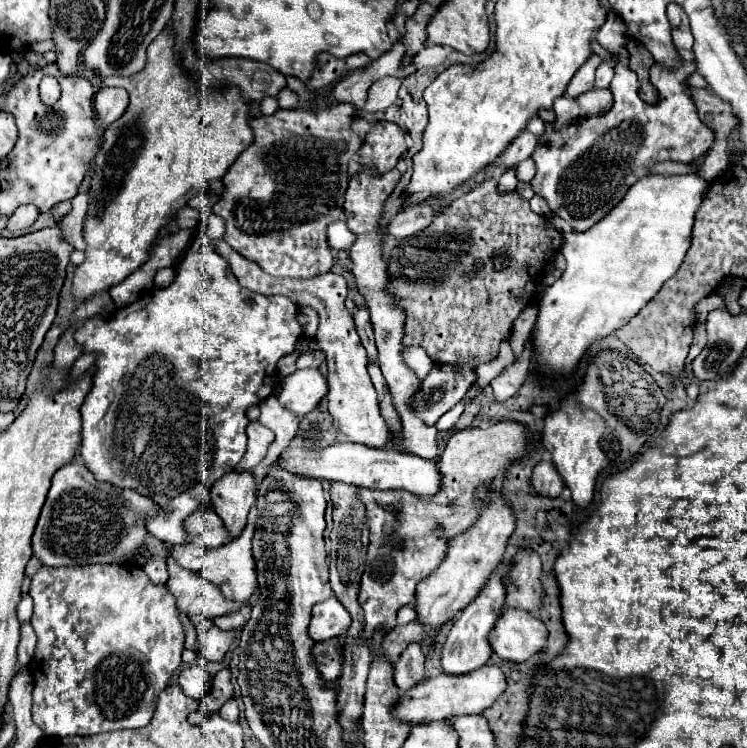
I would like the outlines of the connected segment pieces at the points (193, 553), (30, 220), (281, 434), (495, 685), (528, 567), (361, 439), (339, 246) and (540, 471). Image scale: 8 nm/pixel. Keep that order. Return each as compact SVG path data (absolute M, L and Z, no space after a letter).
M255 502L249 511L244 532L232 544L226 544L224 548L206 548L206 546L198 546L198 544L192 542L192 544L186 544L184 548L172 548L170 546L170 554L176 558L176 562L182 568L194 570L202 578L206 578L208 582L218 586L220 592L228 600L240 602L242 606L252 606L256 602L256 598L258 598L258 584L256 584L258 576L256 576L254 558L252 558L252 536L254 536L256 529L256 520L258 520L258 511Z
M20 206L20 208L16 208L16 212L10 216L6 228L8 228L10 232L24 230L24 228L28 228L28 226L32 226L32 224L36 222L38 214L40 214L40 212L38 212L34 206Z
M268 396L268 400L260 402L258 422L264 424L266 428L270 428L274 432L275 439L274 444L269 446L265 458L253 471L254 476L256 476L257 490L266 476L266 466L271 464L278 454L282 454L288 448L288 444L294 440L294 436L298 432L298 418L292 412L288 412L286 408L282 408L274 396Z
M484 664L482 668L468 674L460 674L460 676L440 674L440 676L428 678L424 684L418 684L418 688L414 688L412 692L400 696L394 716L408 724L418 724L418 722L454 718L464 714L480 714L482 710L490 708L506 688L508 688L506 676L500 670L500 666L494 666L494 664Z
M528 548L516 556L516 568L508 574L508 608L520 608L524 612L540 612L544 608L544 586L542 586L542 562L540 556Z
M216 240L214 244L216 252L230 264L232 272L236 274L238 282L258 294L282 294L288 296L298 308L310 306L318 312L320 324L316 332L316 344L328 358L328 410L332 418L338 424L338 432L344 436L348 442L358 442L370 448L388 448L392 442L392 434L388 432L388 426L384 424L380 410L378 410L378 398L376 390L370 382L368 376L368 356L364 346L360 344L360 338L354 328L354 320L350 312L344 306L346 294L348 294L348 284L346 280L336 274L336 272L326 272L320 276L312 276L310 280L292 280L292 278L274 278L268 276L264 270L254 260L244 258L226 240Z
M336 222L328 226L328 246L334 252L350 250L354 242L356 242L356 234L350 232L350 228L344 222Z
M548 458L534 468L530 484L532 484L532 492L538 492L540 496L546 496L546 498L556 498L564 488L560 474L556 472L552 460Z

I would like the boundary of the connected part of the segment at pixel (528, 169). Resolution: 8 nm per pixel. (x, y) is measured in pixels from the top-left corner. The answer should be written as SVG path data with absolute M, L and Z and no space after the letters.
M529 157L526 160L522 160L522 162L518 164L516 172L518 172L518 180L526 180L526 182L530 182L536 174L536 166L533 159Z

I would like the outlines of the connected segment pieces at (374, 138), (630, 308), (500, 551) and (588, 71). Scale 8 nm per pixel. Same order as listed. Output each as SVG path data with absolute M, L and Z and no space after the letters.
M376 122L366 134L366 142L360 150L360 164L374 172L386 172L396 166L406 150L406 132L398 124Z
M696 174L646 176L596 228L564 236L560 252L566 258L566 270L544 290L532 332L534 374L540 384L574 376L588 348L620 330L656 296L660 284L676 274L690 248L694 212L706 188L708 182Z
M492 488L488 494L488 508L478 516L476 524L464 532L464 536L456 536L452 544L448 546L448 554L444 562L432 572L432 576L424 578L416 588L416 610L418 620L426 626L438 630L444 622L454 618L484 586L490 572L496 570L496 564L504 558L506 540L514 532L514 520L510 508L500 498L500 492Z
M590 56L588 62L576 72L576 76L572 78L572 82L568 84L568 90L566 90L572 98L576 98L578 94L584 94L584 92L594 88L594 72L596 72L598 64L600 64L600 58Z

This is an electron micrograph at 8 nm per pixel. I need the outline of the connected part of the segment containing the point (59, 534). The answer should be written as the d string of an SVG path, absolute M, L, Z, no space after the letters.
M66 464L52 476L52 486L38 518L34 536L32 536L32 556L36 556L42 566L60 568L60 566L84 566L84 564L114 564L118 560L134 560L140 554L140 548L146 542L148 530L146 522L156 518L162 508L128 488L118 488L108 482L100 482L84 464Z

